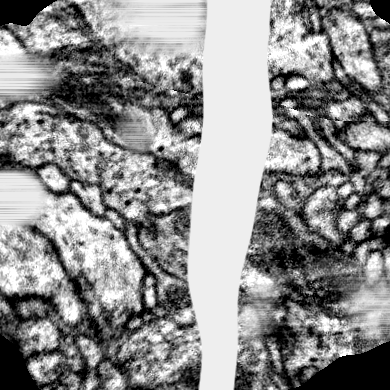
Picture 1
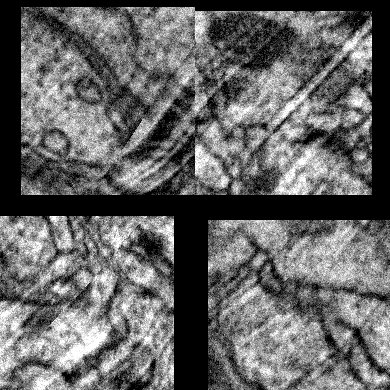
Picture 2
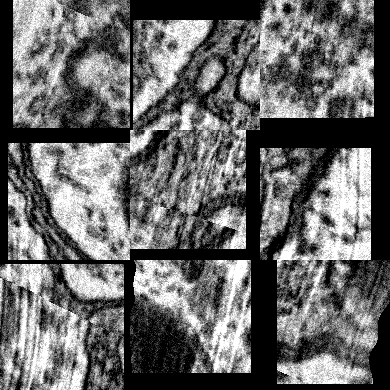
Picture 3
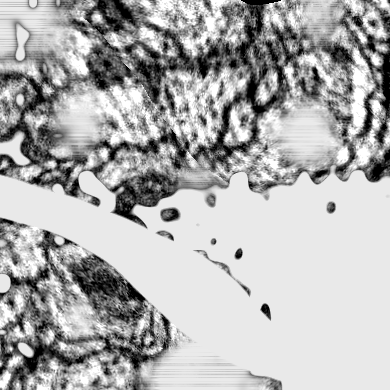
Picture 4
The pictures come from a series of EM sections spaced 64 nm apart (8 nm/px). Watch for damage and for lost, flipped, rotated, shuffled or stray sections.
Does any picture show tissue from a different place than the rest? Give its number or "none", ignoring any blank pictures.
3

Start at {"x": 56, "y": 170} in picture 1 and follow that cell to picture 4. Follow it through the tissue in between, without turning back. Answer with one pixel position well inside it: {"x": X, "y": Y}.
{"x": 267, "y": 88}

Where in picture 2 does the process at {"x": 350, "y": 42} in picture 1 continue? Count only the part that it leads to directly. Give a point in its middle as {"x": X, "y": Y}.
{"x": 141, "y": 176}

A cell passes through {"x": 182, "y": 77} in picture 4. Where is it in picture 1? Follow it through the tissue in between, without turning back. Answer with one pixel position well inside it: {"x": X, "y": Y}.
{"x": 108, "y": 274}

